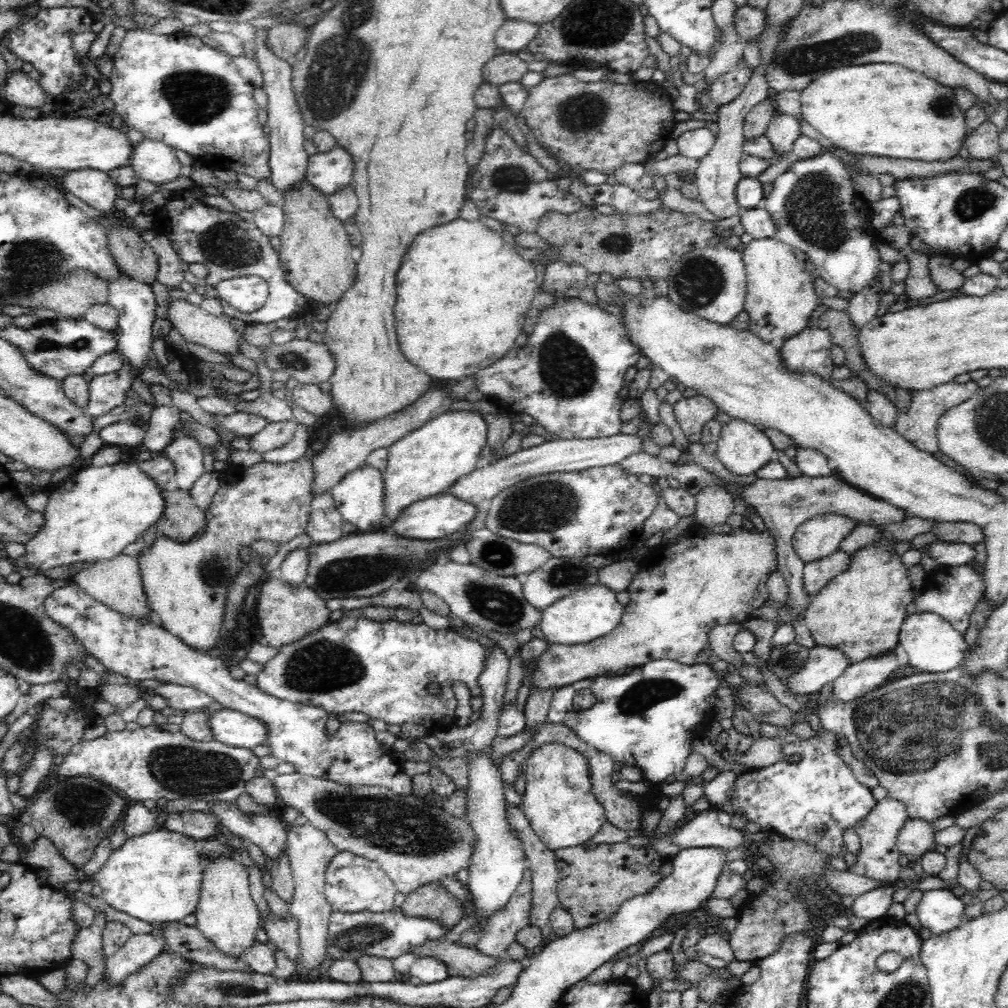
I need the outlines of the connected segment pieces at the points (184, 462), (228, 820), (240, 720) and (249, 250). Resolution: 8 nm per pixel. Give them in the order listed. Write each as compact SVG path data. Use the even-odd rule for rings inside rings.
M182 420L174 427L172 440L161 454L174 465L178 488L188 492L196 479L207 472L207 464L210 462L200 441L182 431Z
M216 800L210 808L211 812L224 828L246 841L260 846L263 854L270 860L278 860L287 846L287 824L275 814L246 814L235 804Z
M216 710L209 720L209 727L218 742L238 748L251 749L268 740L268 724L237 710Z
M196 184L189 189L174 192L174 196L171 196L170 192L170 200L161 206L164 213L157 222L156 229L164 230L180 260L189 264L202 262L207 266L209 273L206 278L206 295L219 300L224 312L230 317L238 318L247 324L268 324L284 318L297 320L310 313L313 304L285 279L279 253L270 246L269 237L252 220L244 220L234 212L206 205L202 201L202 194ZM241 276L259 276L269 284L267 301L254 313L241 313L236 310L222 299L216 290L216 284L220 280Z

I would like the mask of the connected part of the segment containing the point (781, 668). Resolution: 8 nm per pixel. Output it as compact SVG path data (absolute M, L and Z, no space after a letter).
M795 639L785 647L770 647L770 656L766 660L768 670L782 683L788 684L788 680L798 673L806 660L809 660L811 650L800 645Z

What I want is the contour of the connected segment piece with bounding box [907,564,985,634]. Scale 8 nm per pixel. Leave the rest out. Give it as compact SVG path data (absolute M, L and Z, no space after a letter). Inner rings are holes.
M939 565L935 572L927 573L925 576L924 594L918 596L907 606L907 612L934 612L938 616L945 617L955 629L962 634L969 627L971 614L974 607L979 604L980 598L984 596L984 582L978 574L967 565L962 566L942 566Z

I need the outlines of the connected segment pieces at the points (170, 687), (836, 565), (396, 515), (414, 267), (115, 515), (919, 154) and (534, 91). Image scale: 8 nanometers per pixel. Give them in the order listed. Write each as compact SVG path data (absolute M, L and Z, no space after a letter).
M162 682L161 685L155 688L154 692L164 697L168 701L168 706L174 708L175 712L206 708L215 701L205 692L190 686L172 684L171 682Z
M836 550L830 556L806 563L802 575L806 595L814 598L830 580L834 580L838 573L844 572L850 566L852 558L842 550Z
M448 410L426 424L391 443L383 473L383 525L397 522L409 504L442 493L477 469L477 462L487 442L488 425L478 411Z
M458 217L449 223L443 224L438 228L432 227L428 231L424 231L413 240L414 248L410 248L410 252L406 254L406 260L402 260L402 268L398 269L398 300L396 300L396 332L398 332L398 340L400 340L400 348L404 352L404 356L416 364L422 372L426 372L432 378L442 378L442 380L462 380L467 376L474 375L479 369L494 364L496 360L500 360L502 356L506 356L506 352L514 349L514 342L522 332L526 320L526 314L532 306L532 300L536 296L536 292L540 287L541 272L540 268L531 261L522 258L516 249L502 239L502 234L494 231L484 225L478 219L468 221Z
M134 459L119 461L110 465L87 465L71 474L64 483L49 492L46 508L43 510L45 527L26 543L26 561L40 570L67 566L78 562L94 563L111 560L122 555L124 549L140 540L142 534L162 518L165 499L162 486L149 473L142 471Z
M898 64L842 66L829 74L810 82L805 90L800 91L801 109L804 120L834 146L851 153L910 159L913 162L948 162L957 158L960 147L964 146L968 126L965 110L958 106L950 86Z
M562 74L554 78L546 77L529 89L521 114L526 119L536 140L550 150L572 173L596 170L608 177L624 164L643 164L654 158L668 140L676 126L676 110L667 90L652 81L615 84L607 80L600 82L580 82L572 74Z

